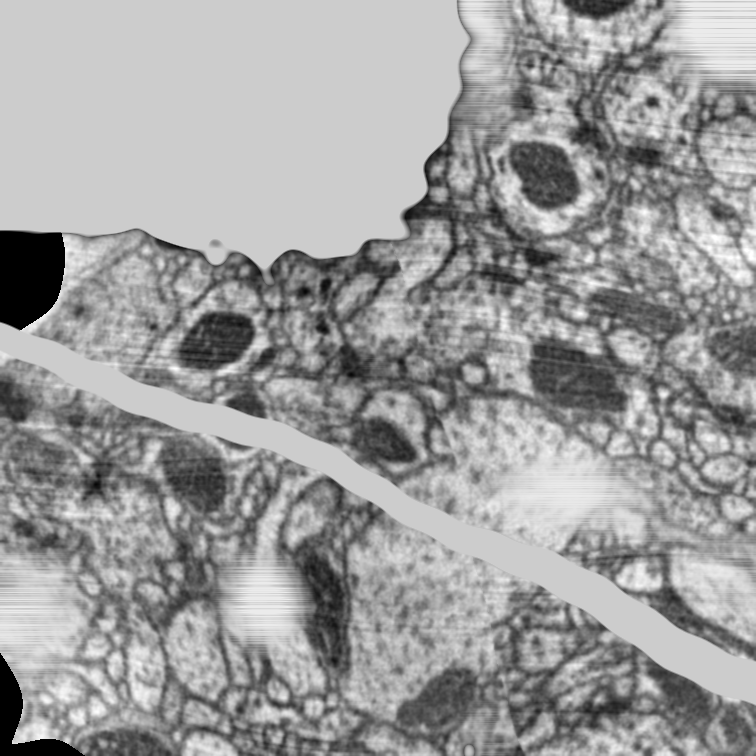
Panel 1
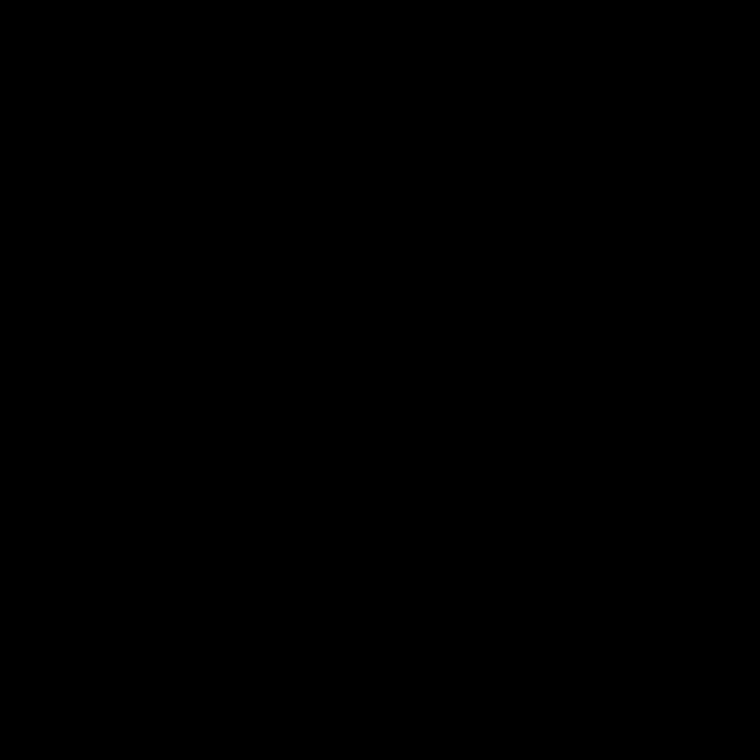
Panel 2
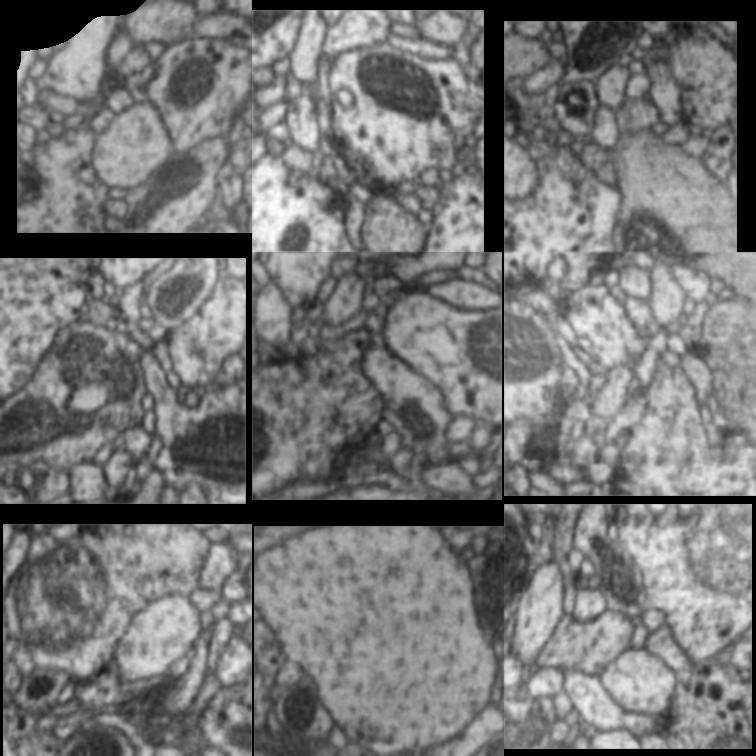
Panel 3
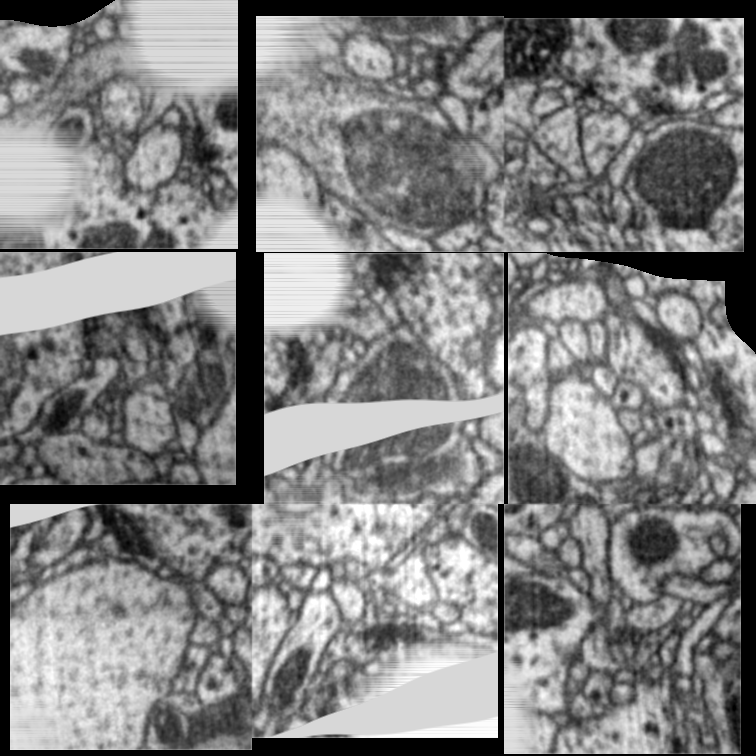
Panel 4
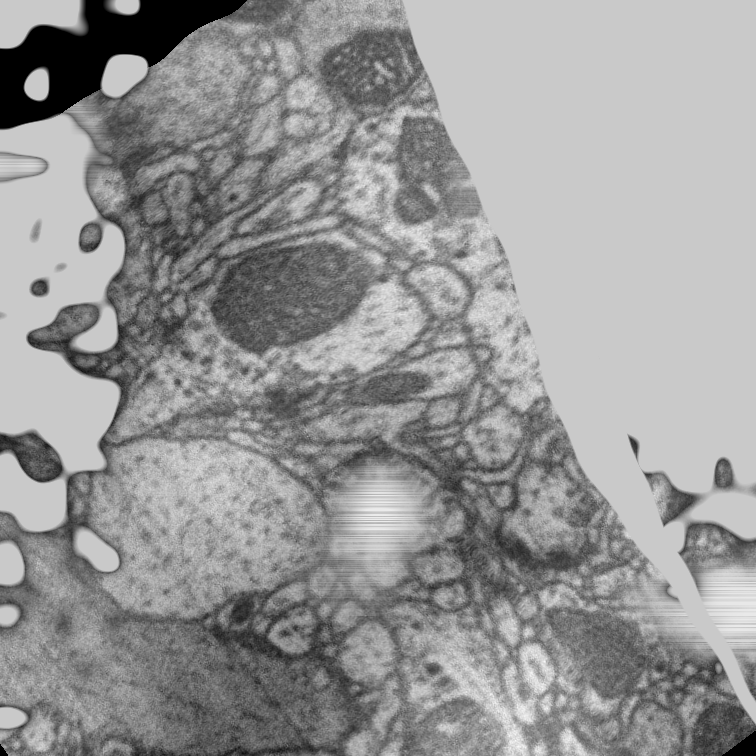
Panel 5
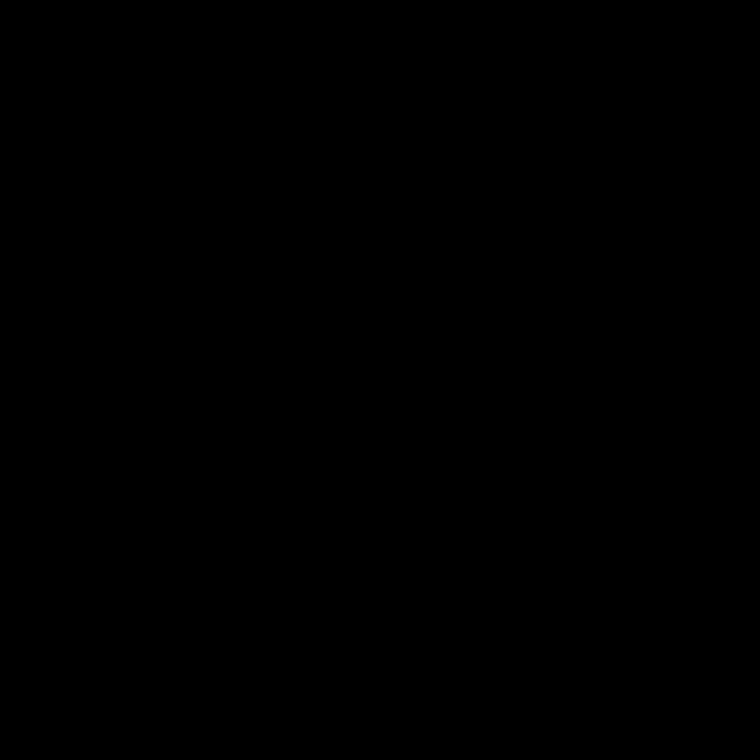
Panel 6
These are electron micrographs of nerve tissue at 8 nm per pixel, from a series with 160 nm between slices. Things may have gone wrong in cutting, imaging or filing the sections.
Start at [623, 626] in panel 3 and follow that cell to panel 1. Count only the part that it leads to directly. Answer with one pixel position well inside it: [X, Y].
[241, 672]

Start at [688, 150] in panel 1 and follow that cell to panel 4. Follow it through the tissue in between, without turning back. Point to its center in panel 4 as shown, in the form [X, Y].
[526, 360]

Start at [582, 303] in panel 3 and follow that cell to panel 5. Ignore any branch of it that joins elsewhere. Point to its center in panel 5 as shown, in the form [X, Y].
[291, 207]

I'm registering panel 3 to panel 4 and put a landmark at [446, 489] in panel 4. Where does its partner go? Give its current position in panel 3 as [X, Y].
[26, 444]

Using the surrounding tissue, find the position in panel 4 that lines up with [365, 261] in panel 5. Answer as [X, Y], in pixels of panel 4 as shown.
[692, 127]

